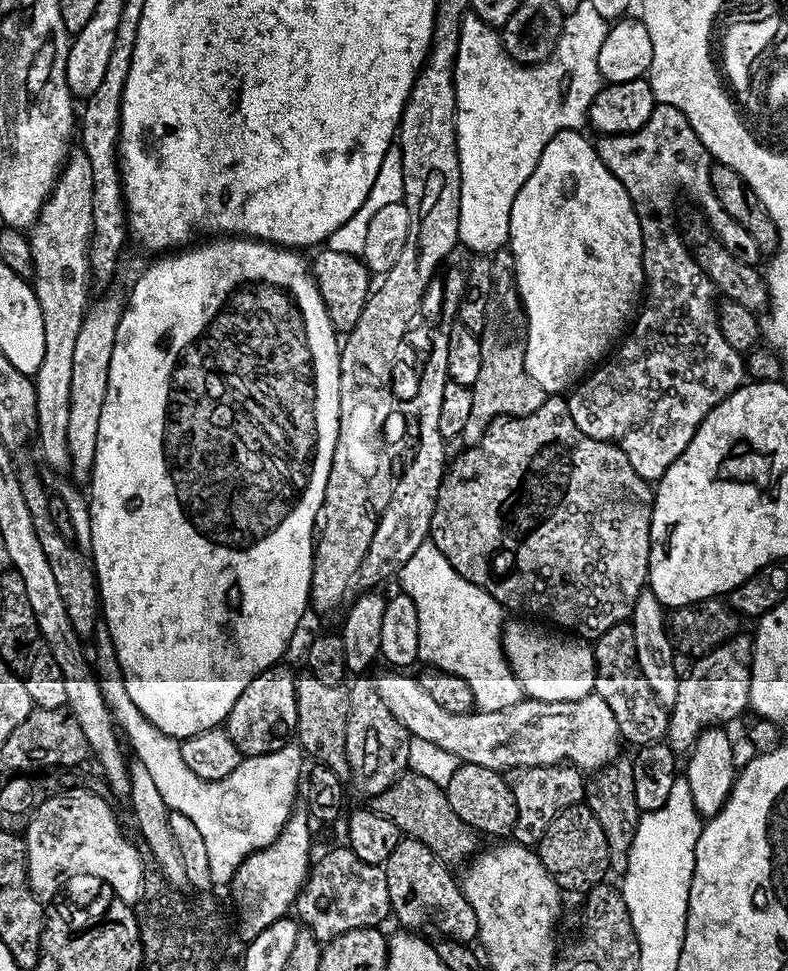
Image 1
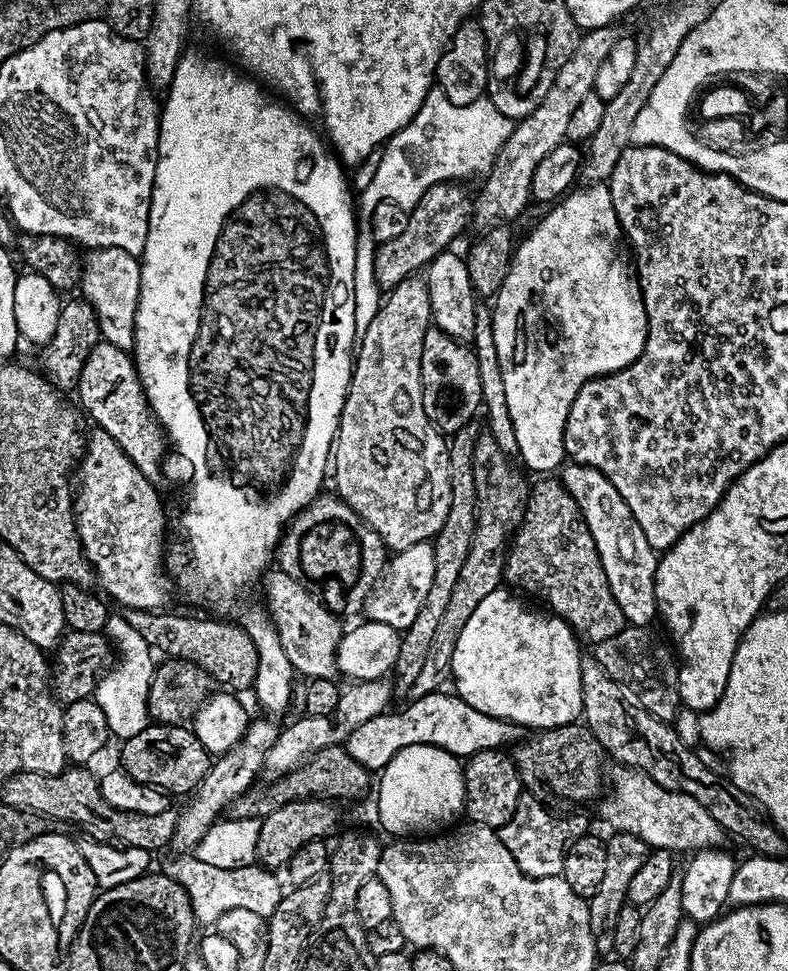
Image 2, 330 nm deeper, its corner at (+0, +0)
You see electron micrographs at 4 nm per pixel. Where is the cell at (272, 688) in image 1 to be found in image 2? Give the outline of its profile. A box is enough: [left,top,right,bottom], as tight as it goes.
[119,722,210,794]

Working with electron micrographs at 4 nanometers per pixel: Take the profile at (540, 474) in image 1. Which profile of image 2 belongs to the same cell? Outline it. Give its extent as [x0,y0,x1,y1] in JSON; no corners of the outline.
[504,479,626,645]

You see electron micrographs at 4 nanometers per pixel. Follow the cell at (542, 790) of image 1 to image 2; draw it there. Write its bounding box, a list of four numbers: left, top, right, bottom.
[498,795,589,878]

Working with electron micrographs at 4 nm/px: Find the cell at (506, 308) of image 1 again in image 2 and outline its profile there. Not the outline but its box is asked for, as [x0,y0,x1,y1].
[410,434,529,697]

